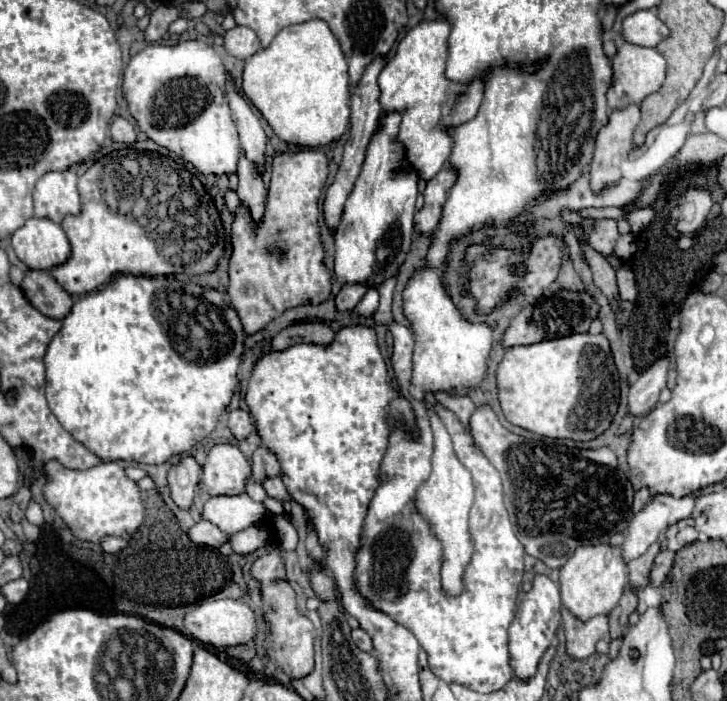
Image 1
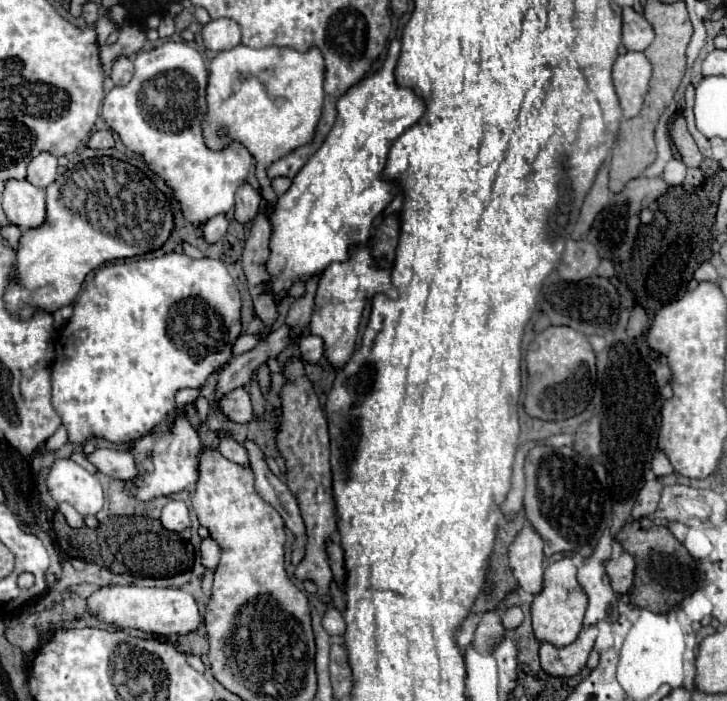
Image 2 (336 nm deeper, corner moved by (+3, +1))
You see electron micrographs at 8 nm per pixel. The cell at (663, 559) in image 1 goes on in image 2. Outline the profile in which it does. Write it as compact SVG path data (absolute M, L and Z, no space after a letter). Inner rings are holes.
M621 553L619 557L607 561L607 575L611 577L615 593L627 593L635 577L635 559L629 553Z

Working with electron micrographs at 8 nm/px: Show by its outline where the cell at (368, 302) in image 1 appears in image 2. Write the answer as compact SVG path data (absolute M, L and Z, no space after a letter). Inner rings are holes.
M305 335L301 341L299 341L299 349L301 349L301 357L309 363L317 363L321 357L323 357L323 351L325 351L325 343L321 337L317 335Z

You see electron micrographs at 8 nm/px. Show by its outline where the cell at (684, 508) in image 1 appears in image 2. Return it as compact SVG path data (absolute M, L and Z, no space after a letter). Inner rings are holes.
M607 531L591 557L583 561L579 567L579 583L583 585L583 591L589 597L589 607L585 613L585 625L595 625L599 621L617 621L617 595L611 587L611 579L605 571L605 563L611 559L613 553L613 537Z

